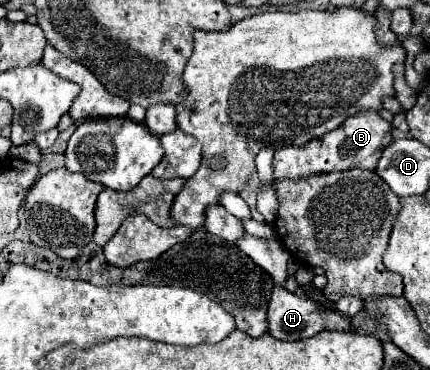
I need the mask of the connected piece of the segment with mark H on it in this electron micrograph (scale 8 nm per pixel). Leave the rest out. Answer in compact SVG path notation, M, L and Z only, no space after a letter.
M275 287L267 309L269 333L279 341L313 337L325 329L325 309L311 301Z

